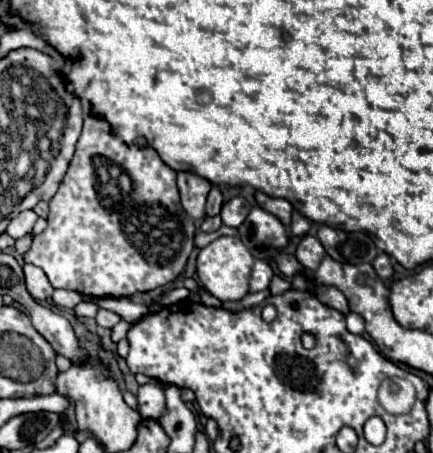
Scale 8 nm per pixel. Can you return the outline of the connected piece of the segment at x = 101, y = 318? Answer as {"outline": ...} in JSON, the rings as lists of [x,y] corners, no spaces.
{"outline":[[[100,308],[98,314],[96,314],[96,322],[98,322],[100,326],[104,326],[104,328],[112,328],[112,326],[116,326],[116,324],[120,322],[120,316],[118,316],[116,312],[112,312],[112,310]]]}

